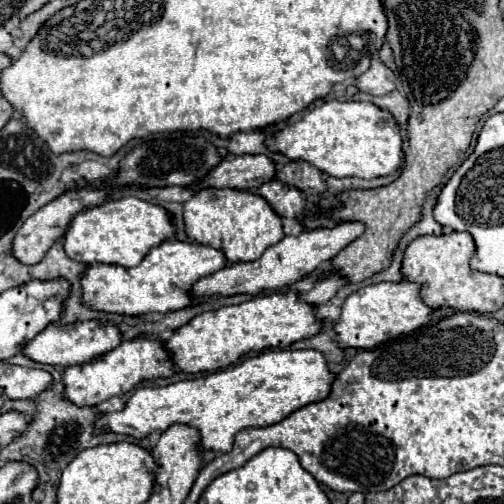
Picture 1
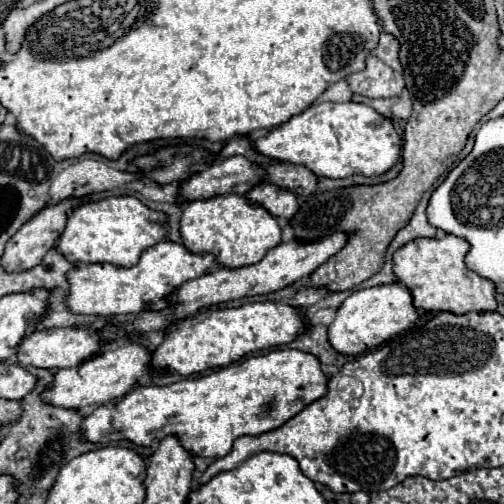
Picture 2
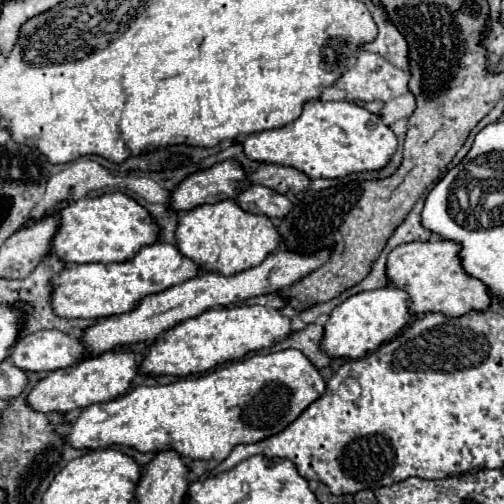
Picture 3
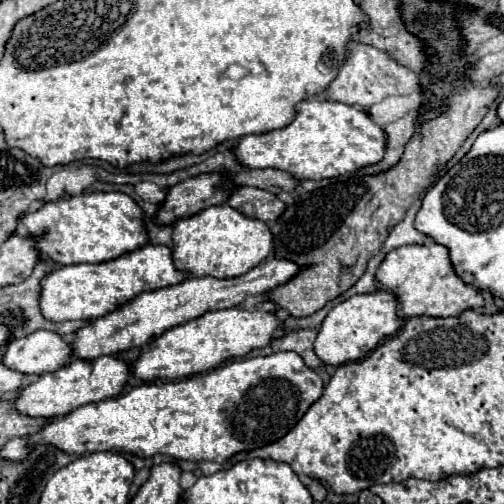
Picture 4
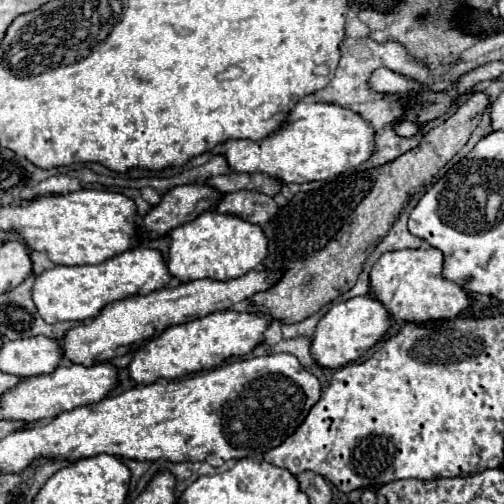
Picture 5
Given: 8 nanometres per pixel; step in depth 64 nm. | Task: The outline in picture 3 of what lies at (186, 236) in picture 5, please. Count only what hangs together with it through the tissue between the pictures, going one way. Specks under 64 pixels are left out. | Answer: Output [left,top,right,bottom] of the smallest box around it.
[176,198,280,276]

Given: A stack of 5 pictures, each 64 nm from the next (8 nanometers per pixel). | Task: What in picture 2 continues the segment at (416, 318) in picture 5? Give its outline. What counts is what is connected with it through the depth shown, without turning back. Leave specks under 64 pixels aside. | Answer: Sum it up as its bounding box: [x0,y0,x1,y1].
[394,234,498,314]

